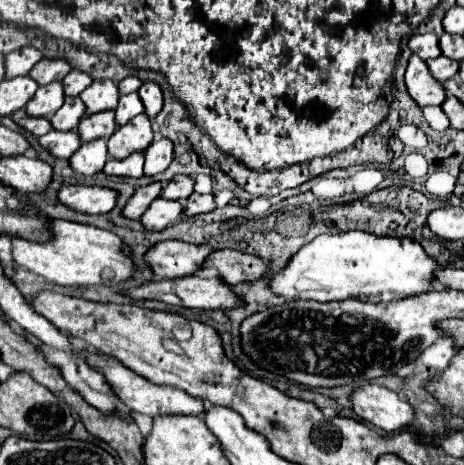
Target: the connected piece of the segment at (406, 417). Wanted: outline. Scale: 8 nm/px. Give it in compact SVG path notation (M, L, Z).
M364 384L352 394L352 410L374 424L376 428L382 428L386 434L400 432L414 420L414 410L408 404L408 400L384 386L376 384Z

